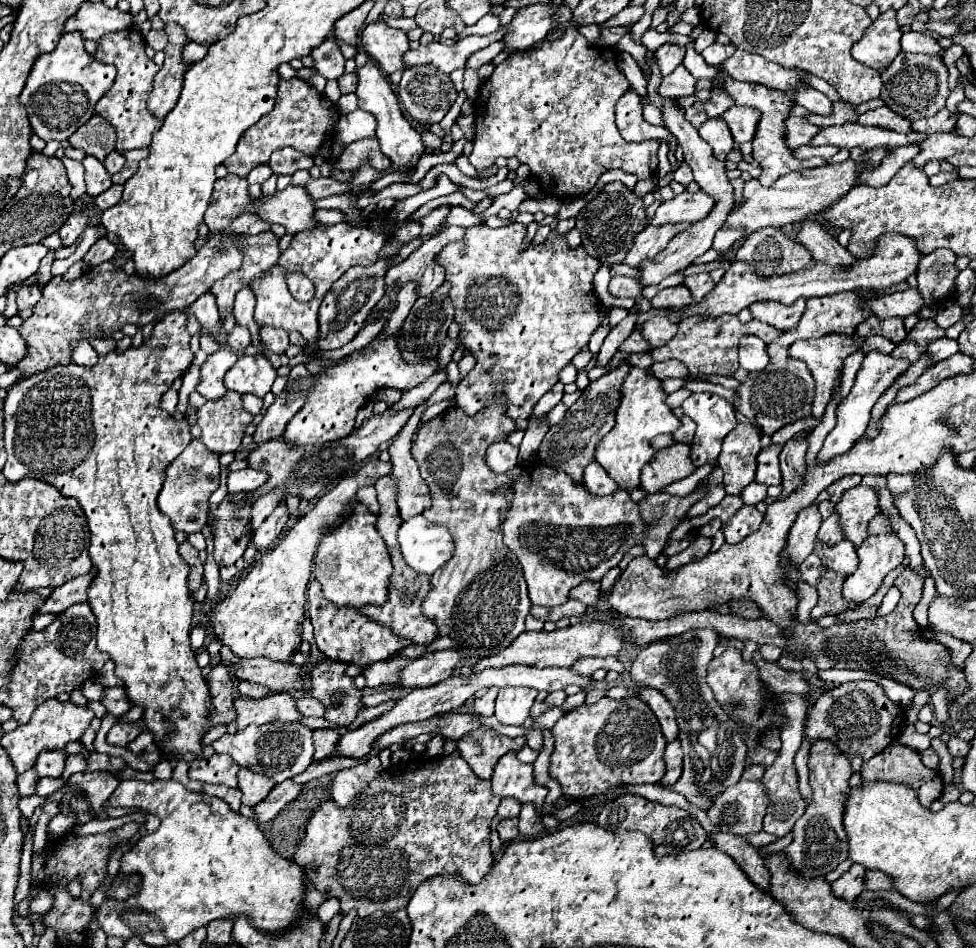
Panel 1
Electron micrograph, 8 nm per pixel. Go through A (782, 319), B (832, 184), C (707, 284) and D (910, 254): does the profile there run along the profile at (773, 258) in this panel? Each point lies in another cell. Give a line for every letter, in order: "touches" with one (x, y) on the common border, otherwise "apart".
A: apart
B: touches (765, 227)
C: apart
D: touches (774, 274)

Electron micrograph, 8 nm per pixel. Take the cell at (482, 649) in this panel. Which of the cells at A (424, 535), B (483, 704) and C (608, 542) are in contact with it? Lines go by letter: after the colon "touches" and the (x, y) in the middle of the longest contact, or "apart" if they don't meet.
A: touches (448, 533)
B: apart
C: touches (503, 537)

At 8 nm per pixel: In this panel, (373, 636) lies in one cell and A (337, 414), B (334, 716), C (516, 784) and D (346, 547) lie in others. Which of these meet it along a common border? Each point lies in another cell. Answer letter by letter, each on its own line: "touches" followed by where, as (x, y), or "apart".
A: apart
B: touches (336, 660)
C: apart
D: touches (330, 600)

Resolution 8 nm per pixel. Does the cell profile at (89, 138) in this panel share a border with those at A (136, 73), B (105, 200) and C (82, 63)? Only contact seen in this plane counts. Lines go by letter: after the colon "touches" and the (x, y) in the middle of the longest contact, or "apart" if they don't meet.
A: touches (111, 124)
B: apart
C: touches (80, 125)

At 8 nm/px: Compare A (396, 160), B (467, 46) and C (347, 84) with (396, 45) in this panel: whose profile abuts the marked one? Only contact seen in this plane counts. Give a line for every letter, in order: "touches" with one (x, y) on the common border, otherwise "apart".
A: touches (378, 67)
B: touches (402, 58)
C: apart

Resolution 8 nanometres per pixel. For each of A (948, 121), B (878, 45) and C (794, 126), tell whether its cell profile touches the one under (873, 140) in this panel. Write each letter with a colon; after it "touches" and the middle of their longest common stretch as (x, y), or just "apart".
A: touches (919, 132)
B: apart
C: touches (814, 135)

